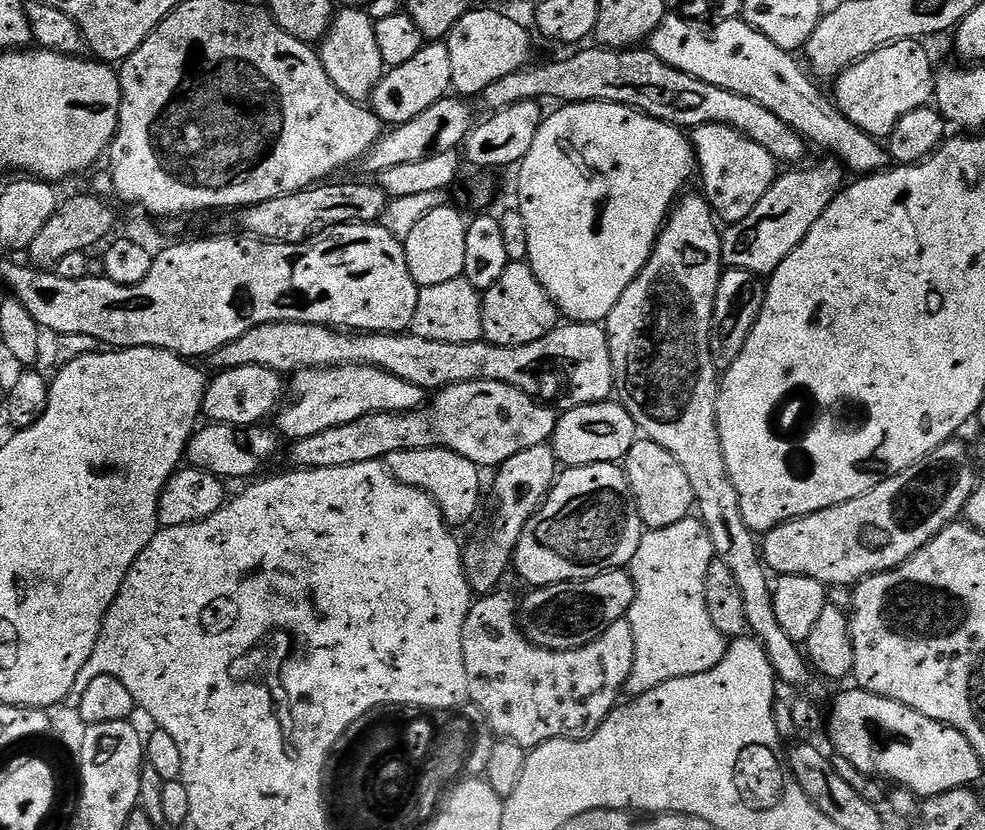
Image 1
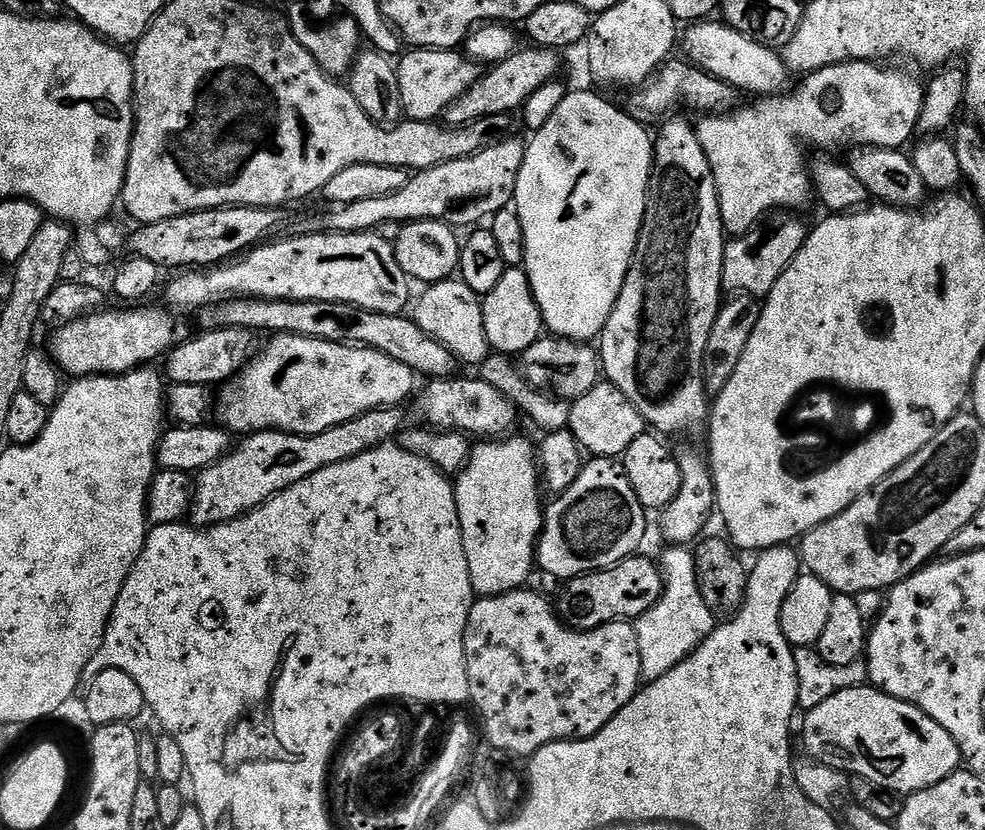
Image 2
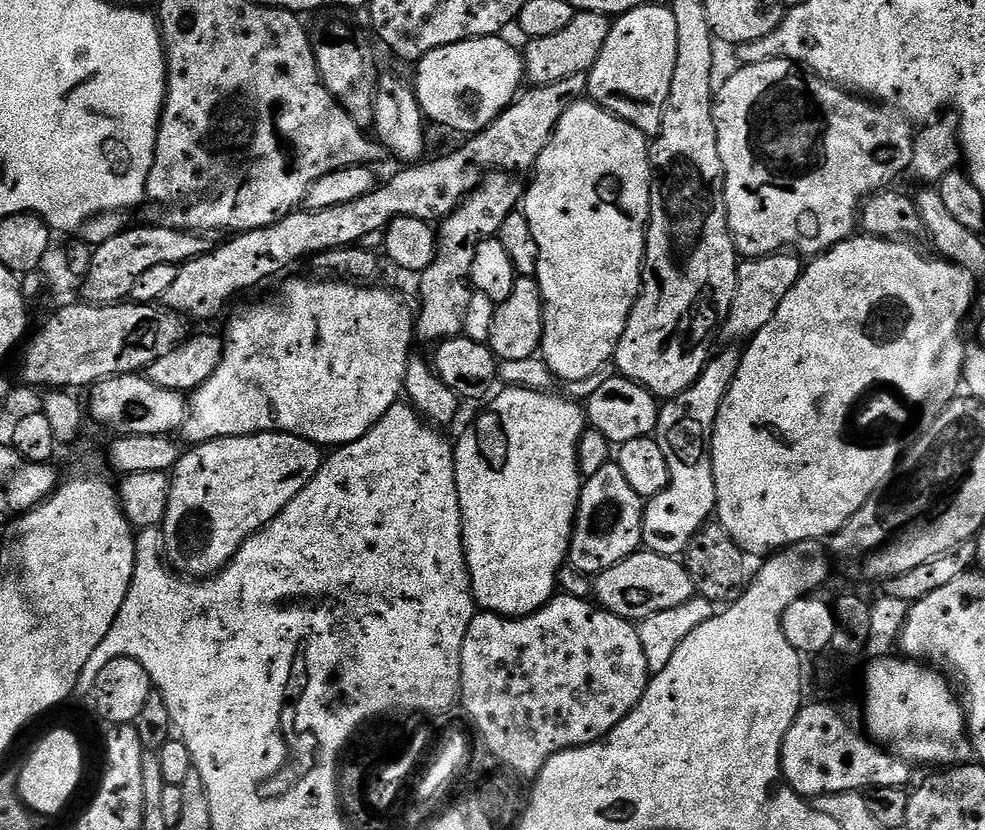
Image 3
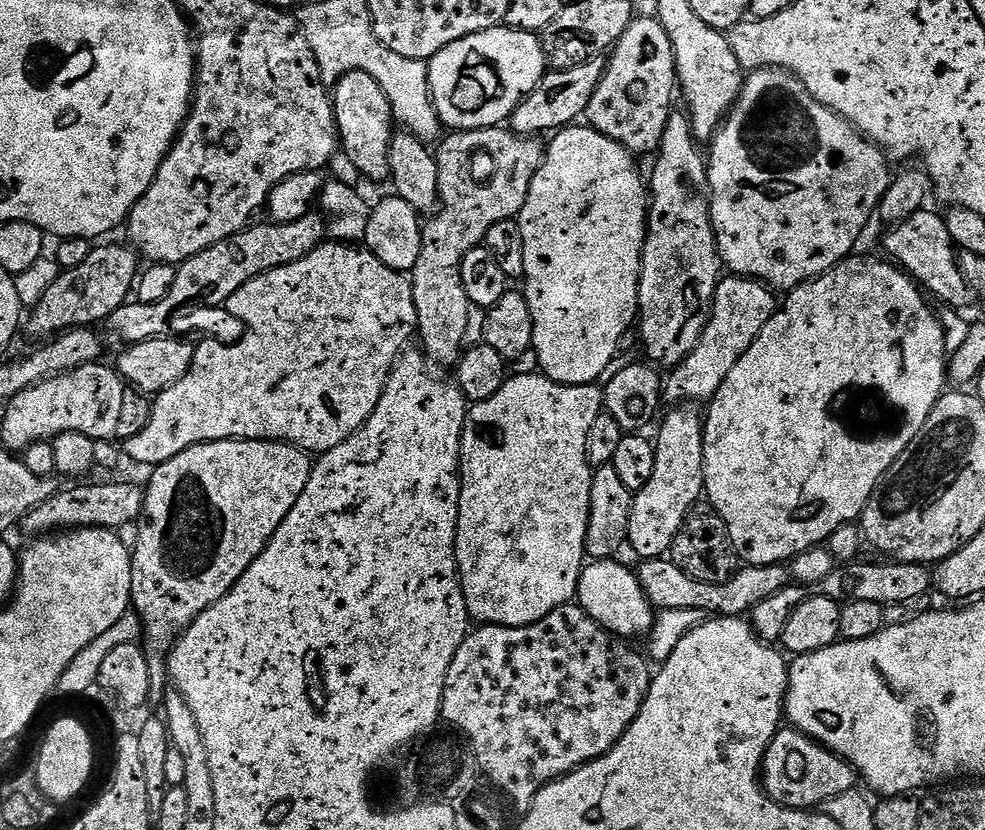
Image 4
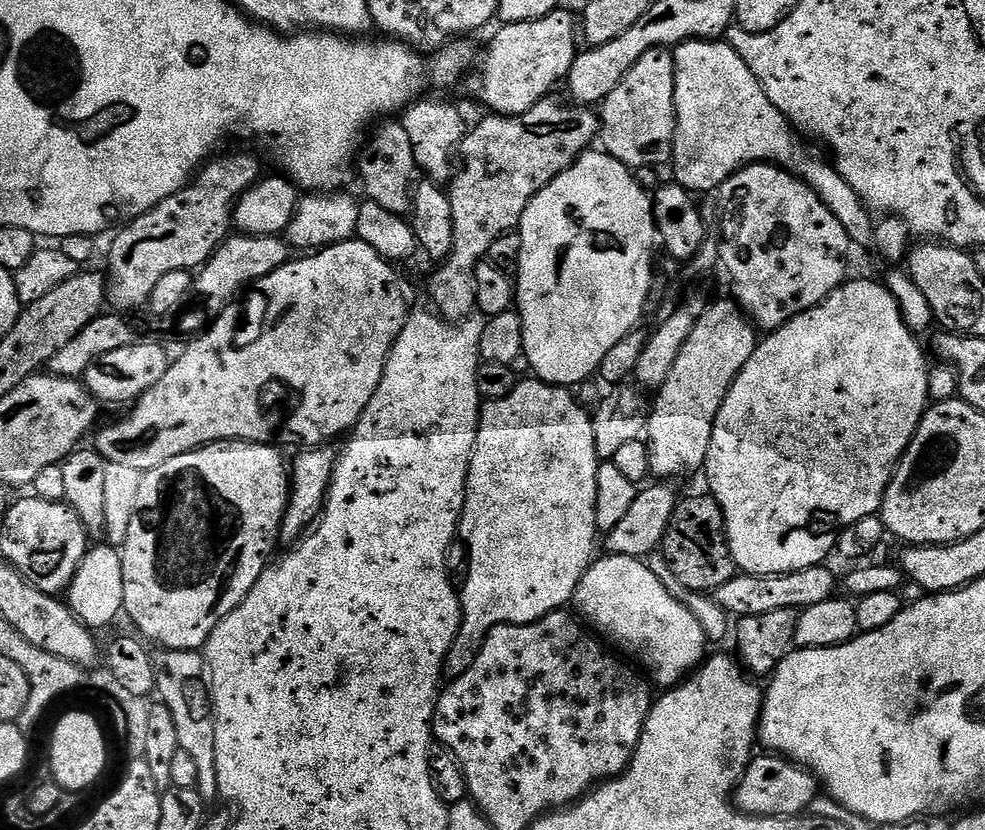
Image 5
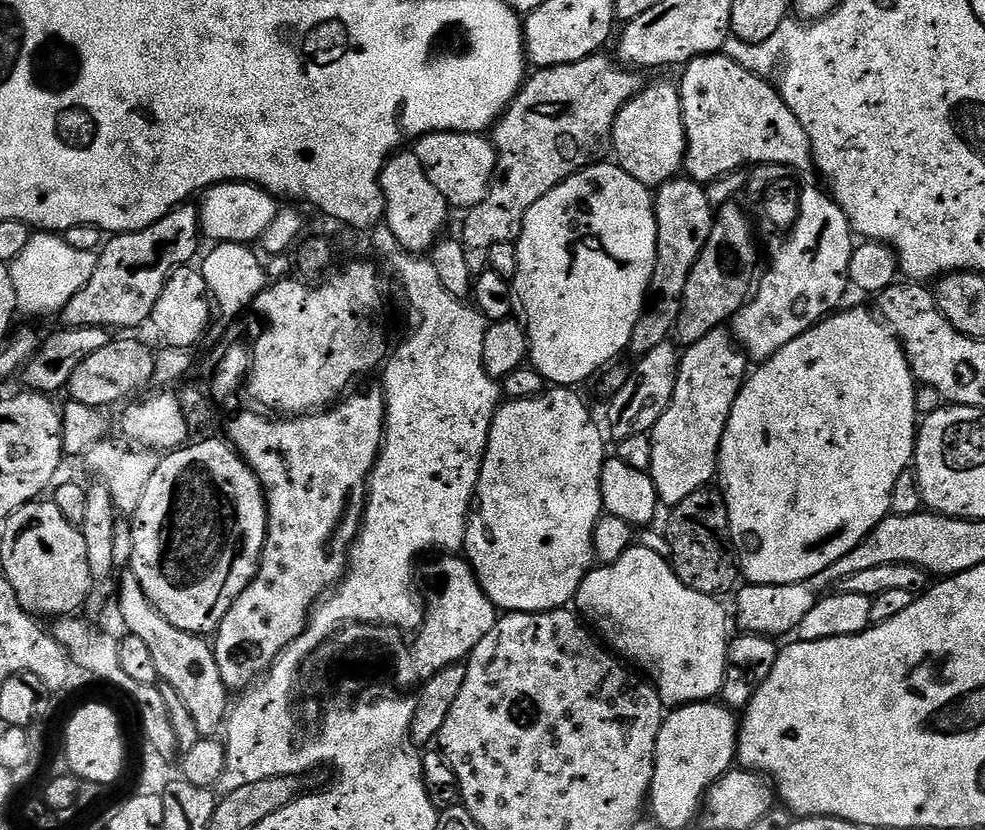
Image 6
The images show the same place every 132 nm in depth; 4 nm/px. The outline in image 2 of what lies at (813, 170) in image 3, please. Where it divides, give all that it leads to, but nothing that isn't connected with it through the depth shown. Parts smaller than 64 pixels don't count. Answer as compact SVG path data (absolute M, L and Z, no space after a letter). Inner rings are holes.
M847 60L841 64L831 64L828 68L819 68L816 72L809 72L803 77L804 80L796 89L785 91L778 96L765 96L757 99L756 104L752 104L749 108L745 106L737 107L735 110L729 111L727 114L708 114L703 117L701 124L697 125L697 132L699 134L702 146L708 155L708 161L712 166L712 173L716 179L716 188L720 192L720 213L724 219L725 229L733 237L743 236L744 233L749 232L751 228L757 227L765 219L766 214L775 213L777 210L800 210L808 199L814 196L814 184L810 179L810 168L806 163L806 156L804 160L804 148L800 145L800 140L804 144L813 144L816 150L836 150L832 148L844 148L847 144L854 144L861 148L899 148L905 147L904 143L911 138L912 135L917 135L918 125L920 123L920 115L924 109L924 90L925 85L920 84L920 80L916 76L911 76L908 72L903 72L900 68L888 68L892 66L885 66L880 62L873 62L870 60Z

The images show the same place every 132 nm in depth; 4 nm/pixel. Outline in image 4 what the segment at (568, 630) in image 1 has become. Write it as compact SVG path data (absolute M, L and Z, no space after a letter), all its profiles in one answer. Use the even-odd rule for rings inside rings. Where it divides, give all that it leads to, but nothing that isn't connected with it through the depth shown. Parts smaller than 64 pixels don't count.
M671 558L645 560L639 566L640 585L656 610L698 610L701 614L743 617L751 613L755 604L770 598L770 594L778 594L778 590L787 588L790 583L790 572L784 564L750 564L721 584L695 580Z

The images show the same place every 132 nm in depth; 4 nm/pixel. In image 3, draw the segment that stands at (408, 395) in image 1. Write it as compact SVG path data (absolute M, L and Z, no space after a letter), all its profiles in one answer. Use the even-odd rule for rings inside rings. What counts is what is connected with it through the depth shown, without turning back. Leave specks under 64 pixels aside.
M315 278L316 280L288 280L280 288L280 297L277 300L268 300L261 308L248 308L241 316L236 316L228 324L228 333L223 333L222 339L224 341L224 356L220 360L218 370L214 370L214 374L202 387L196 389L195 392L191 393L190 399L188 400L188 413L184 419L184 426L182 429L182 436L185 436L189 441L189 445L195 446L198 444L205 444L211 440L217 440L218 438L230 438L231 436L253 436L259 432L285 432L291 436L297 436L303 440L308 440L311 444L318 444L321 446L343 446L346 444L352 444L356 440L361 440L370 429L377 424L379 420L386 414L386 410L393 408L397 402L401 399L402 393L404 392L404 375L408 369L410 363L410 357L408 357L408 351L412 348L412 340L414 341L414 312L404 305L404 300L400 296L395 296L388 288L368 288L372 286L361 286L356 282L345 282L340 278Z

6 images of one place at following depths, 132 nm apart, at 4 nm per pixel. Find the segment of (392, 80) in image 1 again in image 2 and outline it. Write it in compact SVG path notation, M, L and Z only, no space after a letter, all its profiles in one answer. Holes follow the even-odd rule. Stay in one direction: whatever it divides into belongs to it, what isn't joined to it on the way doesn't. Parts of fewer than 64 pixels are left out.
M418 48L405 51L398 60L405 117L410 120L435 121L472 87L478 79L476 69L477 65L467 55L456 50Z

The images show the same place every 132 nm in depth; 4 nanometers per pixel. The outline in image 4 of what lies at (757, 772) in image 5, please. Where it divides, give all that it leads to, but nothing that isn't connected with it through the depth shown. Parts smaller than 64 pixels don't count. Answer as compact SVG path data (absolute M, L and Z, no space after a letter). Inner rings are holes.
M791 726L781 727L770 742L762 765L762 787L784 808L816 810L858 784L858 773L848 761Z

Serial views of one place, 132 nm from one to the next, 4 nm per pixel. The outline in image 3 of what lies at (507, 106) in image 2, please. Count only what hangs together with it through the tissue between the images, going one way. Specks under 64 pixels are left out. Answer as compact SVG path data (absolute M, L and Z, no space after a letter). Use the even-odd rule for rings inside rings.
M577 12L570 26L558 30L558 34L550 34L550 38L528 40L522 48L524 75L532 86L553 84L571 76L583 76L592 67L598 54L606 42L606 34L610 27L609 17L597 12Z

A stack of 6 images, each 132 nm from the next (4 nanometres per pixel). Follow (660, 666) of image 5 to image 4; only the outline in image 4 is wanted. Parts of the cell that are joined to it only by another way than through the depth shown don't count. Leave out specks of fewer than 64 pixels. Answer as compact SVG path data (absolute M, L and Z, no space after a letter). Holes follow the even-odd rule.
M613 558L585 563L576 591L578 603L606 631L621 638L643 637L654 627L654 609L648 601L648 595L642 590L639 575L618 561L619 559Z

